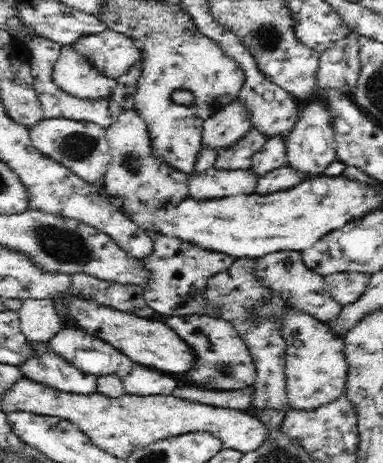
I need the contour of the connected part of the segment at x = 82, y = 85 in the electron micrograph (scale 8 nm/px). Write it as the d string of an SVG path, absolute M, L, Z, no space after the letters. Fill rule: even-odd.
M72 44L61 45L53 65L53 79L58 86L83 98L110 96L118 85L117 79L109 77Z

